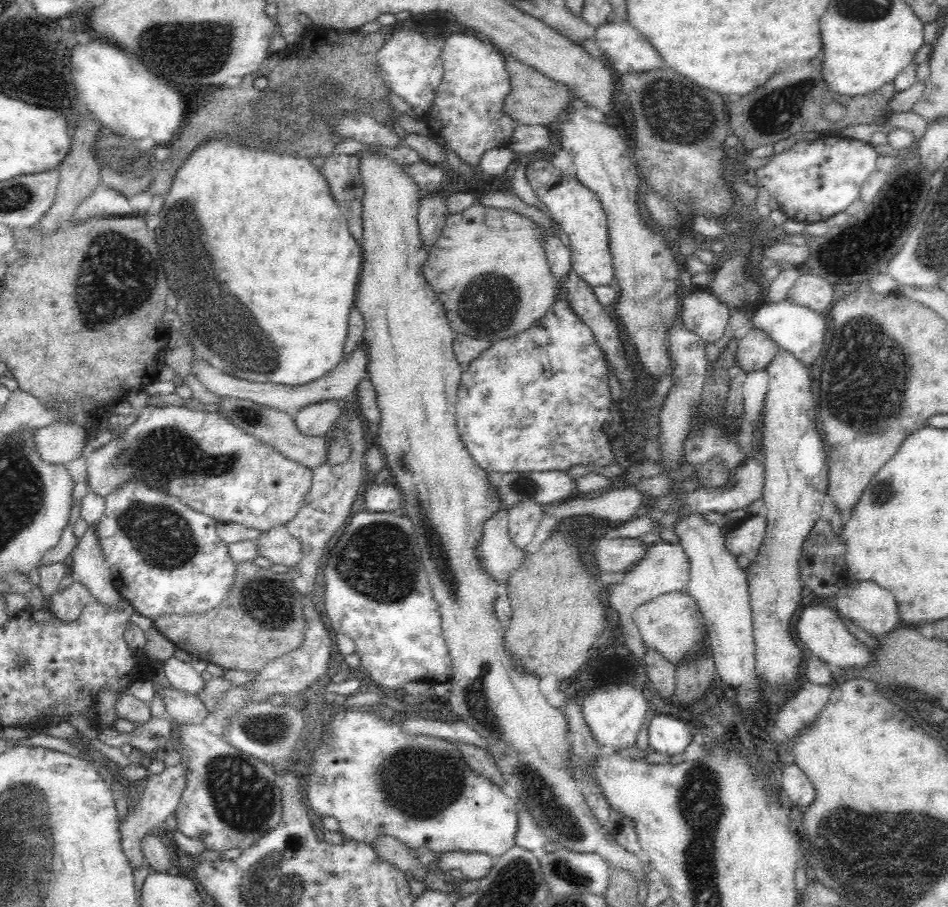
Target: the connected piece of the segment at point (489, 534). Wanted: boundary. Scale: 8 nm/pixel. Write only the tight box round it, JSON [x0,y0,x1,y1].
[474,509,528,586]

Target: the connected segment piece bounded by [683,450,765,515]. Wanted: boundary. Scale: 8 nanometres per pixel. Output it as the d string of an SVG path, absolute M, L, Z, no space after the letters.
M758 450L755 456L750 457L744 464L732 468L727 484L720 487L700 487L686 493L683 496L685 510L687 512L699 512L704 515L708 512L721 512L724 515L725 512L730 512L730 510L747 509L754 500L762 497L765 478L763 461L762 453Z

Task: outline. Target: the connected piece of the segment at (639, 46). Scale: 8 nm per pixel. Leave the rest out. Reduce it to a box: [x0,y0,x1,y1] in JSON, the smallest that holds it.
[593,20,664,72]

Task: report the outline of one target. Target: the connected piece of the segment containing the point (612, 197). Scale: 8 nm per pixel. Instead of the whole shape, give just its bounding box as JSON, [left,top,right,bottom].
[550,103,681,385]

